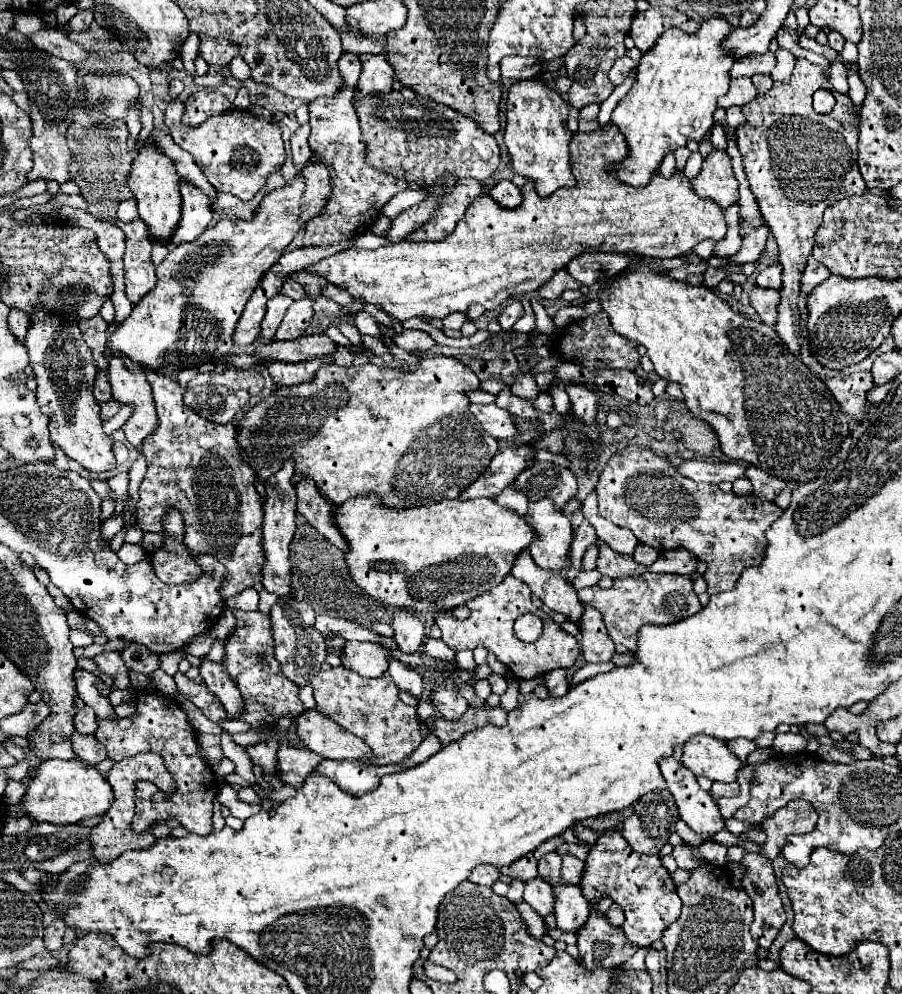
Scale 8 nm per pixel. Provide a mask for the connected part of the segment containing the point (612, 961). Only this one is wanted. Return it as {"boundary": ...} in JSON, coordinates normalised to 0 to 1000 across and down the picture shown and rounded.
{"boundary":[[[656,918],[650,932],[641,938],[641,964],[652,978],[692,970],[707,955],[692,942],[690,934],[672,930],[670,920]]]}

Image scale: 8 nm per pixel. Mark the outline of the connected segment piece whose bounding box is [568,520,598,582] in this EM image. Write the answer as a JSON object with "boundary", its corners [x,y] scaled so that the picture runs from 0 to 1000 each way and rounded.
{"boundary":[[[647,523],[641,533],[636,535],[636,545],[634,545],[634,553],[632,553],[632,571],[630,571],[630,586],[634,586],[639,581],[639,577],[643,575],[645,569],[645,559],[650,555],[652,549],[661,547],[663,539],[661,533],[656,531],[656,527],[652,523]]]}

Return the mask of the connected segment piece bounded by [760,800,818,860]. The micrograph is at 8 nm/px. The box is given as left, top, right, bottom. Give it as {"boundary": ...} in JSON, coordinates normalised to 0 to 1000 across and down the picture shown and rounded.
{"boundary":[[[891,805],[874,807],[860,821],[847,825],[845,833],[849,837],[849,847],[843,851],[843,859],[858,865],[865,859],[865,849],[878,839],[896,839],[902,835],[907,817]]]}

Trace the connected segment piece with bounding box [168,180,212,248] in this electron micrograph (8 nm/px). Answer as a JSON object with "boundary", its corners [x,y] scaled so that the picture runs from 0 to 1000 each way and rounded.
{"boundary":[[[200,181],[200,195],[202,195],[202,219],[191,237],[191,243],[186,245],[188,249],[215,241],[235,223],[233,201],[220,187]]]}

